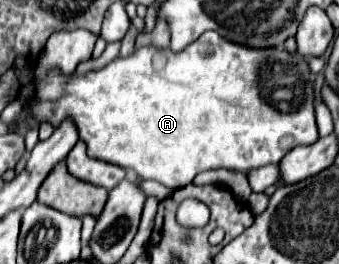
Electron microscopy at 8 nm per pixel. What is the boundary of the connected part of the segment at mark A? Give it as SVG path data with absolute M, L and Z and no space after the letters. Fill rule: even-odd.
M205 32L197 42L193 42L189 48L185 48L183 52L179 52L179 54L175 54L175 52L171 52L171 50L163 50L163 48L157 48L157 46L143 46L143 48L139 48L135 54L131 54L129 58L115 58L113 62L109 62L107 66L103 66L103 68L99 68L99 70L91 70L91 72L87 72L87 74L83 74L83 76L73 76L73 74L61 74L61 70L57 70L57 68L53 68L51 72L47 72L47 76L43 78L43 80L39 80L37 84L35 84L35 88L33 88L33 100L31 100L31 110L29 110L29 116L33 118L33 120L37 120L39 124L43 124L43 122L49 122L49 124L53 124L53 128L59 128L59 124L63 122L63 120L71 120L73 124L75 124L75 128L77 128L77 134L79 134L79 140L81 142L85 142L85 146L87 146L87 156L89 158L95 158L95 160L103 160L103 162L109 162L109 164L115 164L115 166L121 166L121 168L125 168L125 170L133 170L141 180L157 180L159 184L163 184L163 186L167 186L167 188L171 188L171 190L177 190L177 188L183 188L183 186L187 186L189 182L193 182L193 178L199 174L199 172L205 172L205 170L217 170L217 168L227 168L227 170L239 170L239 172L249 172L251 168L261 168L261 166L267 166L267 164L279 164L281 162L281 158L289 152L289 150L293 150L295 146L301 146L301 144L313 144L319 136L317 136L317 124L315 124L315 110L313 110L313 84L311 84L311 72L309 72L309 66L307 66L307 62L297 62L297 52L295 54L289 54L285 48L269 48L269 52L265 52L265 50L253 50L253 48L241 48L239 44L229 44L225 38L221 38L217 32ZM273 104L283 104L283 112L277 108L277 106L273 106Z

